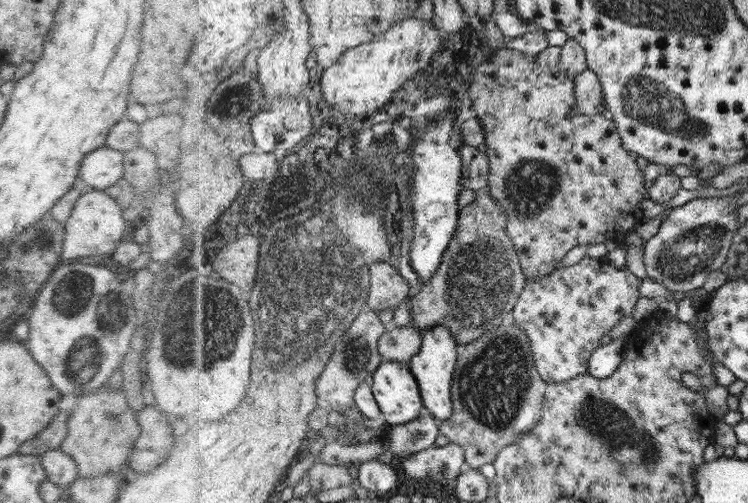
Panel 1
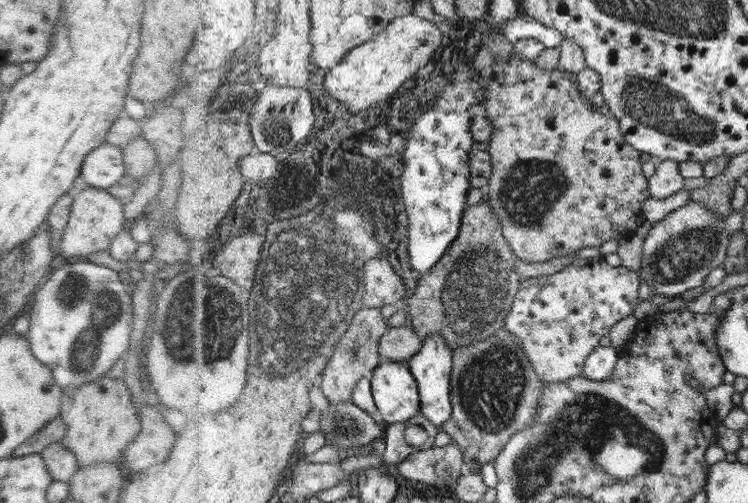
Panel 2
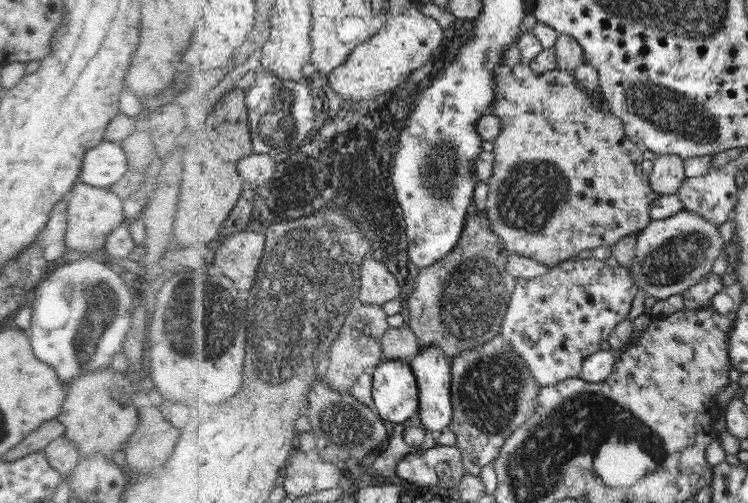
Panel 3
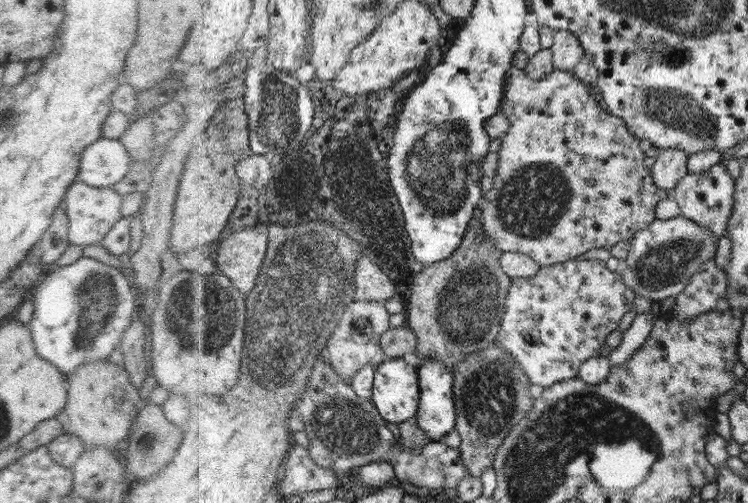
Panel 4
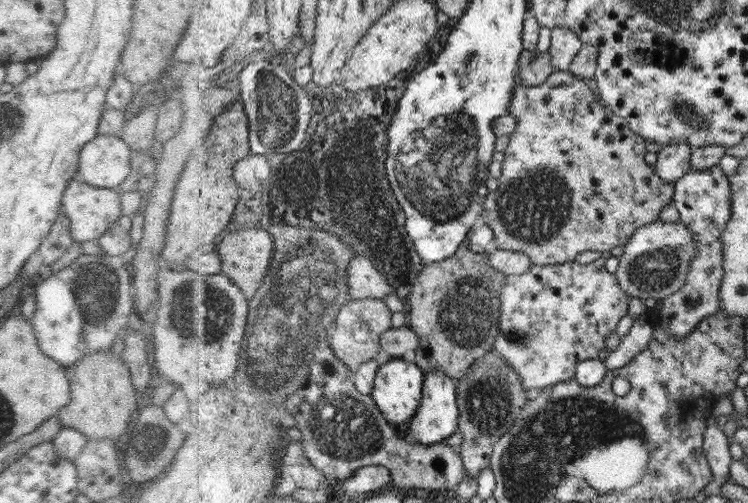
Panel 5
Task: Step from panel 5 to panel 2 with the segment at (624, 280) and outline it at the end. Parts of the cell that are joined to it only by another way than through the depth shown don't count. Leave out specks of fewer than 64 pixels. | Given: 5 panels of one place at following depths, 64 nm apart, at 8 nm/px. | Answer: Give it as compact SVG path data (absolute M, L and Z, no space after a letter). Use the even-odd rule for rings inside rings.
M688 203L682 208L674 210L659 222L654 222L645 240L642 242L642 268L640 280L654 286L656 294L670 296L682 295L686 290L692 290L704 284L705 278L711 270L722 266L728 252L731 234L724 226L725 218L705 207L702 203Z

